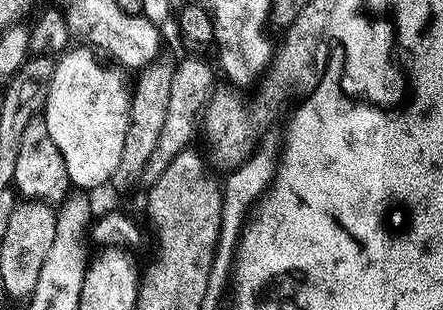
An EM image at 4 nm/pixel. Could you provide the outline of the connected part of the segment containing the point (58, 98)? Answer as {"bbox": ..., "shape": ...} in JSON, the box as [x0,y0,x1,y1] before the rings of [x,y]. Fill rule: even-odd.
{"bbox":[41,48,132,192],"shape":[[[91,48],[68,49],[58,55],[52,82],[49,84],[47,102],[41,113],[41,121],[49,128],[49,134],[57,150],[65,160],[67,175],[72,187],[91,192],[94,186],[106,187],[111,181],[117,164],[121,164],[121,152],[125,149],[125,136],[129,132],[132,91],[123,83],[118,69],[110,70],[106,61],[99,62],[100,55]]]}

